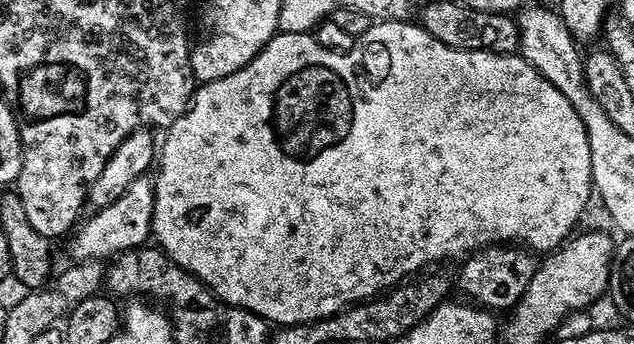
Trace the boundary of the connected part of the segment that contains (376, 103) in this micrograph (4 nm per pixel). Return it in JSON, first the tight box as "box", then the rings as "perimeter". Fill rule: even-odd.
{"box":[152,20,594,327],"perimeter":[[[411,20],[375,22],[358,38],[353,44],[356,46],[349,53],[335,53],[334,50],[319,45],[314,38],[312,33],[277,32],[276,36],[270,39],[270,43],[266,43],[262,52],[254,55],[254,59],[250,59],[250,63],[246,63],[246,67],[234,71],[234,75],[226,75],[226,79],[203,82],[192,94],[192,104],[165,132],[168,134],[165,135],[164,141],[162,137],[162,144],[158,149],[158,164],[154,169],[156,190],[154,191],[152,237],[155,244],[163,249],[174,263],[178,263],[178,267],[182,267],[187,273],[199,279],[219,301],[223,301],[225,305],[233,305],[239,309],[250,311],[276,327],[306,324],[307,321],[334,316],[357,302],[364,302],[382,294],[405,279],[419,274],[425,267],[443,262],[445,260],[443,257],[460,259],[467,254],[475,253],[477,249],[483,249],[486,245],[501,243],[519,243],[532,251],[537,251],[536,249],[551,251],[560,248],[569,237],[573,236],[574,230],[577,228],[575,225],[579,223],[580,216],[583,215],[584,208],[588,205],[588,200],[593,200],[594,197],[592,168],[590,167],[590,139],[586,139],[586,127],[582,123],[578,111],[574,111],[574,107],[570,107],[570,99],[566,99],[566,95],[562,95],[562,91],[558,91],[558,87],[554,87],[554,83],[546,80],[536,68],[530,63],[526,63],[523,57],[446,47],[446,43],[434,39],[434,35],[430,35],[425,29],[421,29],[419,24],[413,23]]]}

